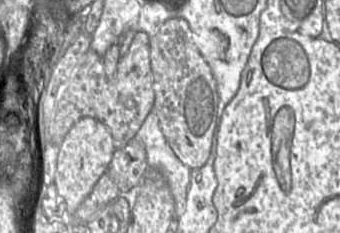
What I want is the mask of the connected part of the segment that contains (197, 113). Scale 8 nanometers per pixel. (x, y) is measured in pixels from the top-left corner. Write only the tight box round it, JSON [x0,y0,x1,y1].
[149,16,218,169]

